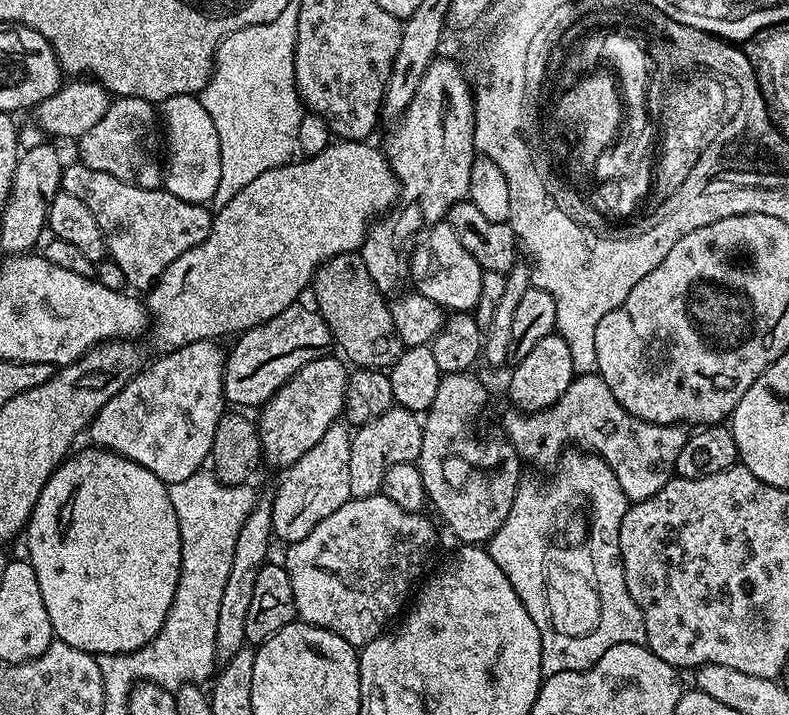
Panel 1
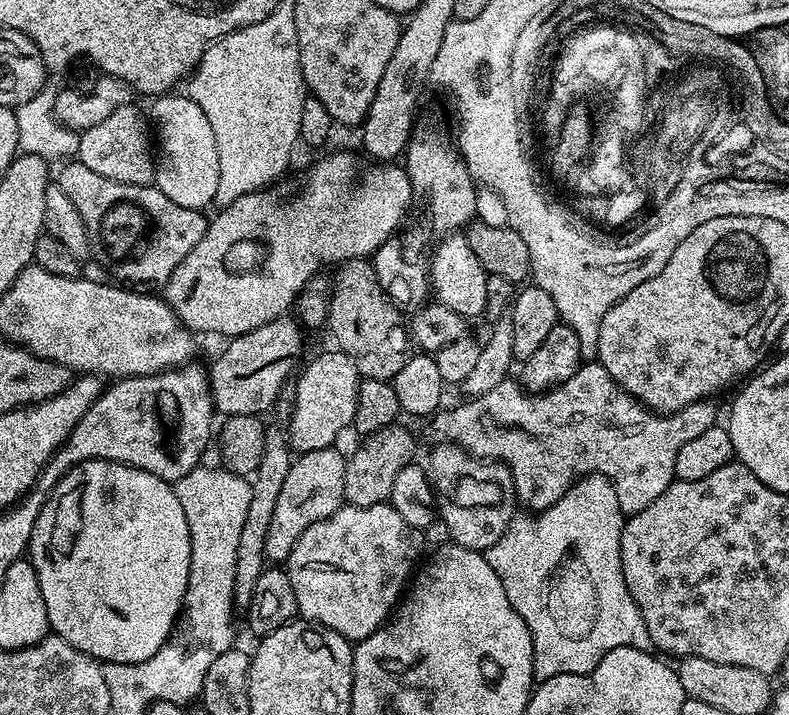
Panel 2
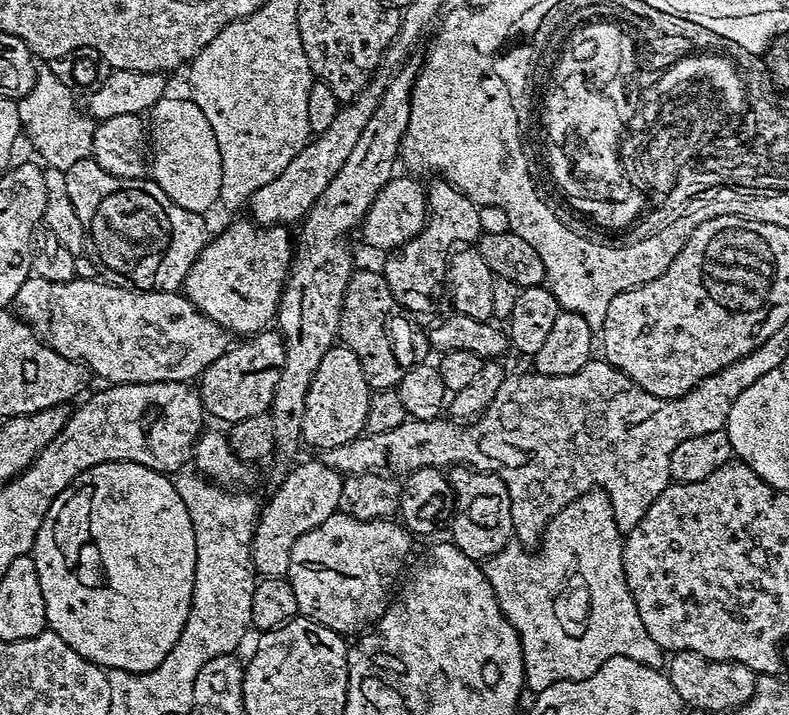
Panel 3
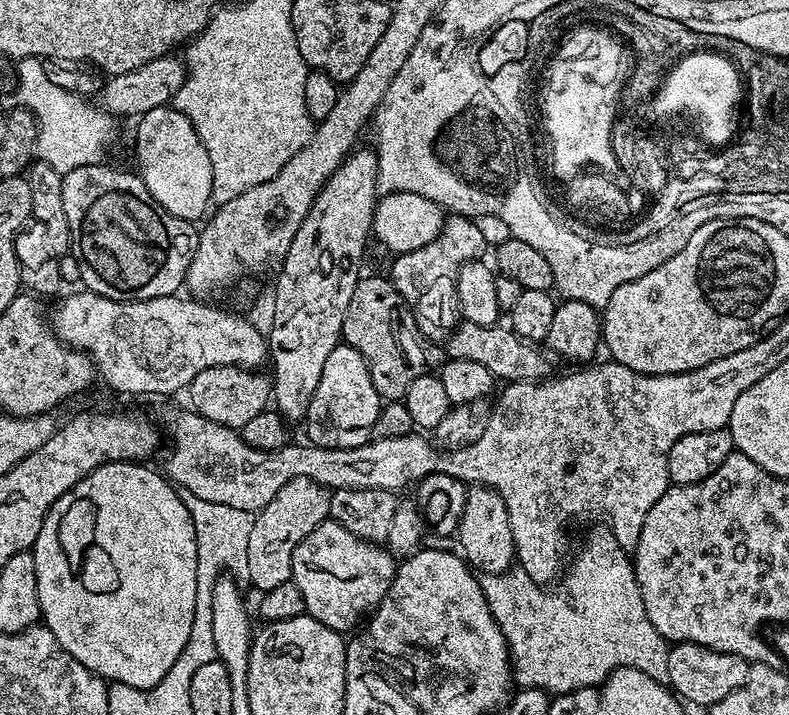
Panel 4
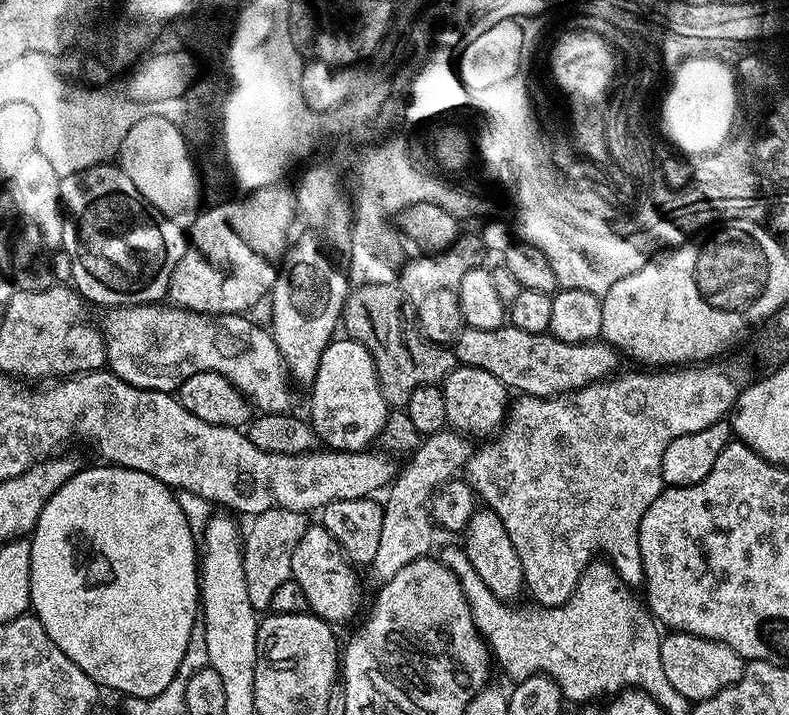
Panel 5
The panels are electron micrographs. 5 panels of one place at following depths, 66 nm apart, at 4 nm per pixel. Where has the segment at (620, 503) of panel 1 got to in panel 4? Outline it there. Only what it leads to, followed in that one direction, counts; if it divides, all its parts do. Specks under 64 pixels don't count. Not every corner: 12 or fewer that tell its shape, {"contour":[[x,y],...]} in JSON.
{"contour":[[607,526],[567,597],[513,567],[479,577],[520,688],[661,682],[629,553]]}

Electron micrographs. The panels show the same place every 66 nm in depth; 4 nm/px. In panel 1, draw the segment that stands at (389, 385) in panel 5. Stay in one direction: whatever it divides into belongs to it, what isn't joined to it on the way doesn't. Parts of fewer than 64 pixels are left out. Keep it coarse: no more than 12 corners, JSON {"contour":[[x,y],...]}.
{"contour":[[359,251],[310,285],[335,347],[387,370],[402,351],[385,293]]}

